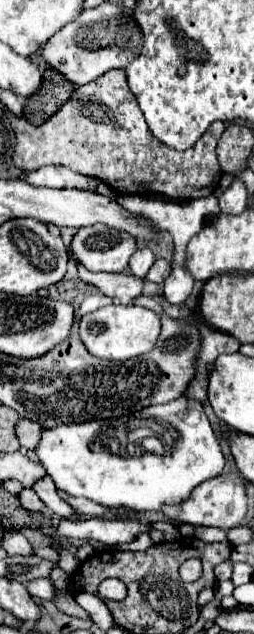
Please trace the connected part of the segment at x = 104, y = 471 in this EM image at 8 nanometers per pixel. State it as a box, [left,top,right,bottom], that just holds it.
[37,397,225,513]

